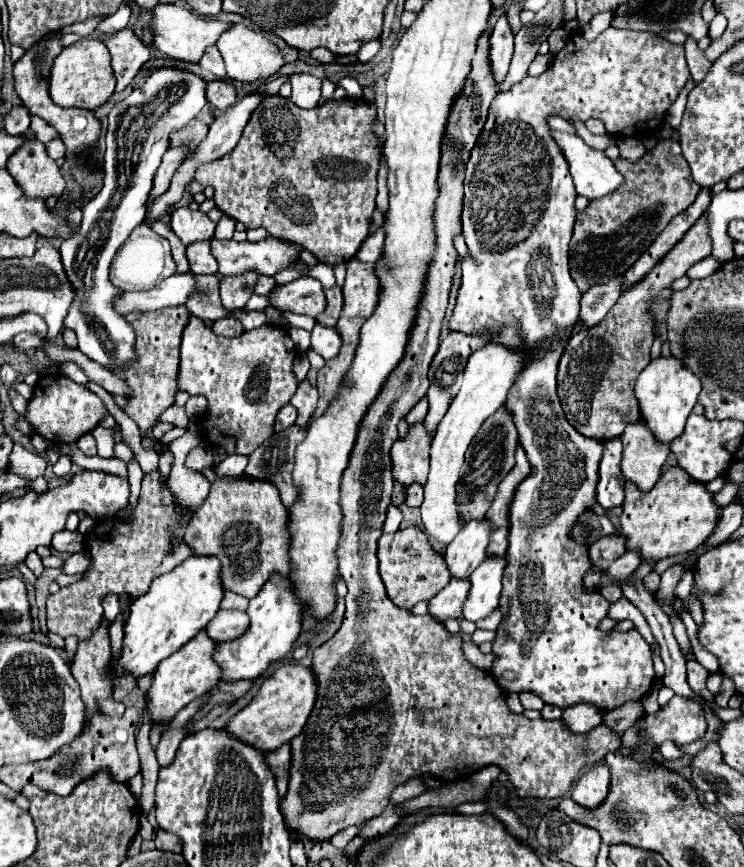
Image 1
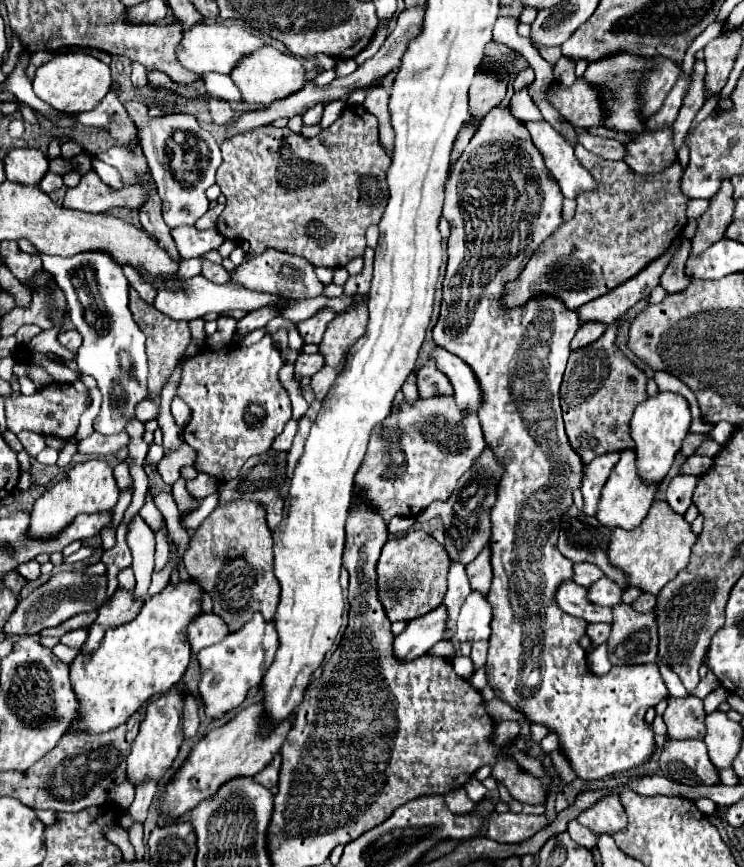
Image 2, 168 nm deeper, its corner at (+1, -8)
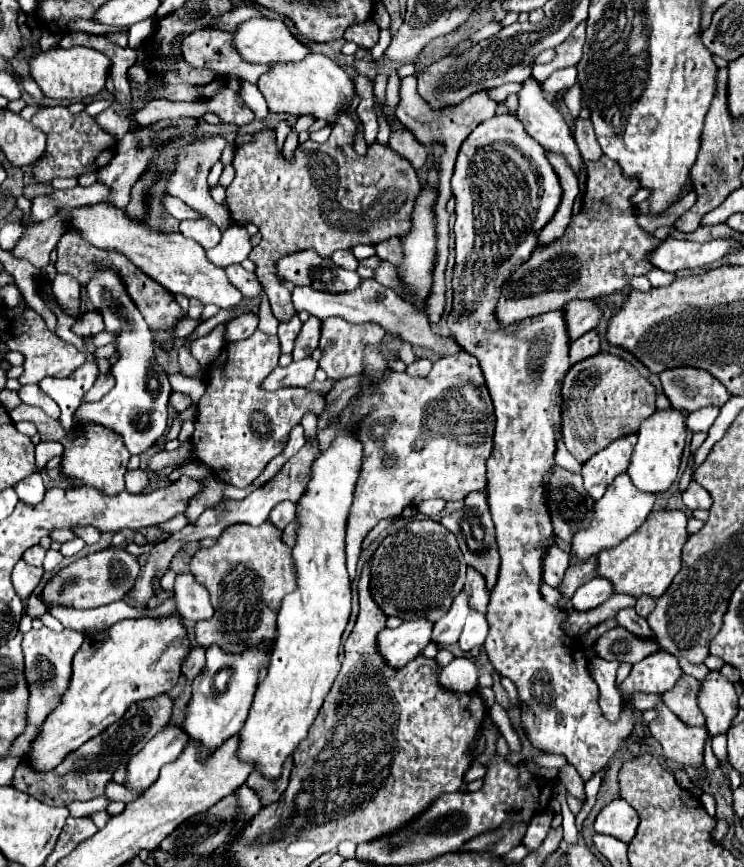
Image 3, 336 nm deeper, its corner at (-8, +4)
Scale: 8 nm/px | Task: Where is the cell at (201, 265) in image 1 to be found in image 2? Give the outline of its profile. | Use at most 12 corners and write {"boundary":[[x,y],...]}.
{"boundary":[[201,261],[201,273],[213,283],[227,283],[223,265]]}

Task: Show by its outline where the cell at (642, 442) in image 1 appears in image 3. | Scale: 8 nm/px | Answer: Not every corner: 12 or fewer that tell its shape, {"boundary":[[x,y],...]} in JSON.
{"boundary":[[618,475],[574,533],[570,563],[616,547],[646,521],[654,495]]}

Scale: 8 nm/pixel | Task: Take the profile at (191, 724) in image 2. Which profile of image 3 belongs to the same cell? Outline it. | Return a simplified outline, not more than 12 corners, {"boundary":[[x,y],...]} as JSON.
{"boundary":[[190,645],[182,675],[192,681],[204,669],[202,647]]}

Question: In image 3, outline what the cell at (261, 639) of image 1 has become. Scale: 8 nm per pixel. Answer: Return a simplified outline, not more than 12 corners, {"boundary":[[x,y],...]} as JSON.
{"boundary":[[270,649],[206,651],[182,731],[204,763],[240,733]]}

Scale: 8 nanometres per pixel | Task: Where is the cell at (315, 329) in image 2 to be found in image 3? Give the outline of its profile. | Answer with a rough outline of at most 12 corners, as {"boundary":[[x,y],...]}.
{"boundary":[[310,317],[294,343],[300,361],[318,347],[320,321]]}

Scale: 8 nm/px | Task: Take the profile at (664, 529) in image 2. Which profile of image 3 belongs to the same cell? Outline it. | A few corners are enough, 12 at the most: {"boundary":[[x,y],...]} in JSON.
{"boundary":[[682,511],[650,513],[598,555],[614,593],[658,599],[680,571]]}

